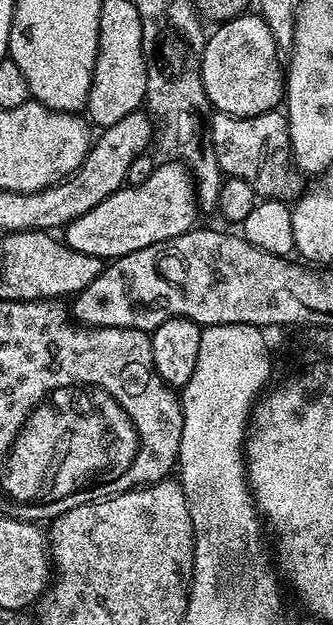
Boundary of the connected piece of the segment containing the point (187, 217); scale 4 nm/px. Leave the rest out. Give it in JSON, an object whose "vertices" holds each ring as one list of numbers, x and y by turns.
{"vertices":[[162,161,155,166,152,177,144,181,144,185,123,186,121,191,114,191,100,205,88,209,80,217,76,217,64,228,64,242,67,247,80,253,88,253,103,261,119,259,121,255,136,253,136,249,144,249,148,245,156,245,160,241,168,241,172,237,180,237,195,226,196,192,190,172,177,161]]}

